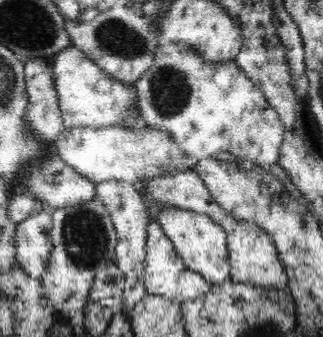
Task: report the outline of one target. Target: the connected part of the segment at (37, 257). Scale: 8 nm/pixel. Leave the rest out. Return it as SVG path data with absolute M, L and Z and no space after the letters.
M42 210L17 225L16 259L21 268L34 280L46 273L53 242L51 210Z

